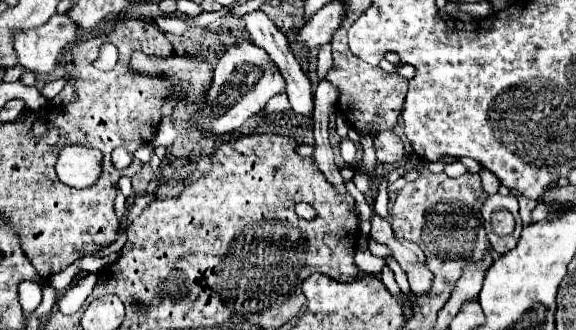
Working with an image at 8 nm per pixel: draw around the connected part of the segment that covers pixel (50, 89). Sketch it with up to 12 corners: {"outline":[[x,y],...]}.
{"outline":[[71,64],[64,78],[49,82],[41,93],[52,99],[63,89],[71,76]]}

